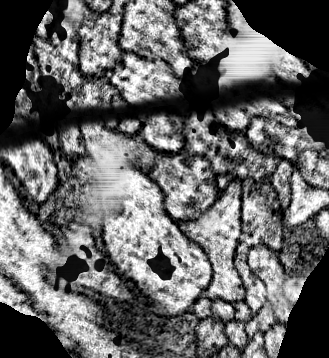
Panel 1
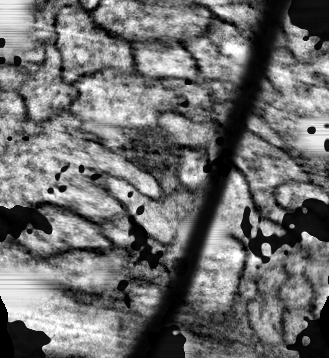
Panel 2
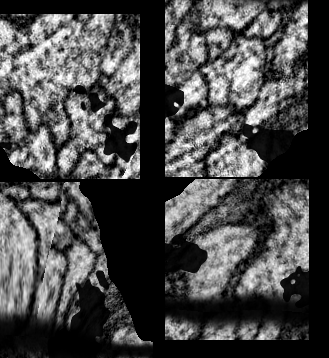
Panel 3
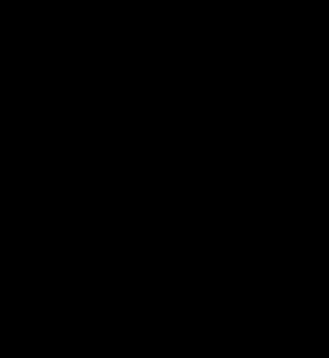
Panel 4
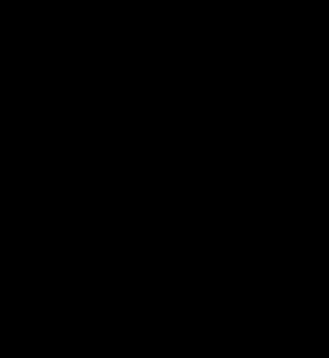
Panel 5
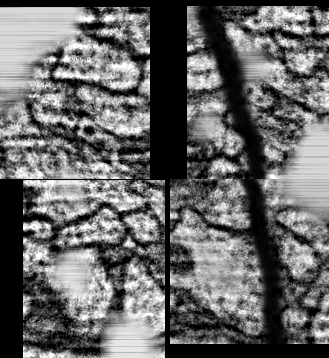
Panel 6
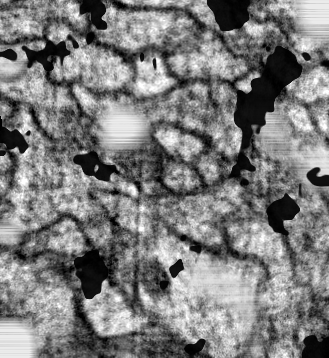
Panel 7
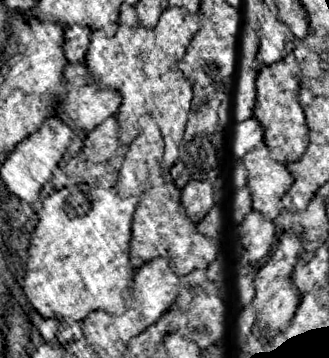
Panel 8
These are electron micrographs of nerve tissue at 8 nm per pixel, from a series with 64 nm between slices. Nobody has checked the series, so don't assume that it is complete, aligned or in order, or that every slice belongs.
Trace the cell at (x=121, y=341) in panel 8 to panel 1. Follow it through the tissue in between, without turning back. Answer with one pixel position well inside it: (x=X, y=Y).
(x=217, y=234)

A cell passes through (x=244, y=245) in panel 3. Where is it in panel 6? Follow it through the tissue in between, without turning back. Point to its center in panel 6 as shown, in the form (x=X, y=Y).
(x=152, y=315)

